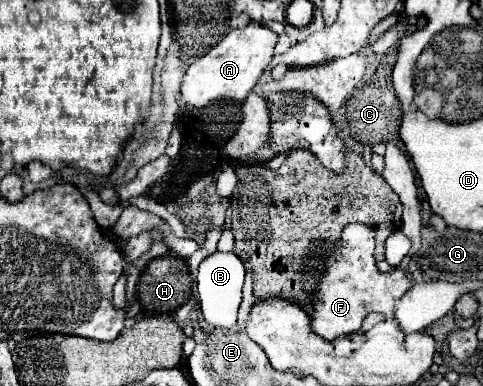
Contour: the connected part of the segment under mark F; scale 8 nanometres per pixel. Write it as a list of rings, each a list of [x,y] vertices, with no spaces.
[[[348,224],[342,230],[342,238],[338,246],[322,248],[324,256],[324,274],[316,286],[312,298],[310,324],[312,332],[322,336],[324,340],[336,340],[346,334],[354,334],[360,330],[362,320],[370,312],[382,312],[384,316],[394,316],[394,304],[408,292],[412,280],[400,268],[390,272],[380,272],[374,260],[374,232],[366,224]]]

